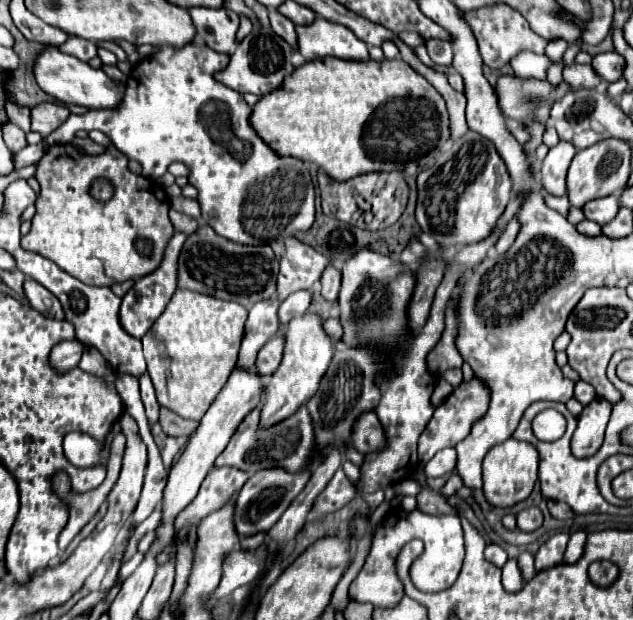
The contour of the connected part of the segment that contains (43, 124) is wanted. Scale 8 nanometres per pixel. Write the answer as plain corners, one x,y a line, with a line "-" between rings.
40,103
32,107
32,131
38,131
40,135
48,135
54,129
58,129
66,119
70,111
64,105
58,103

